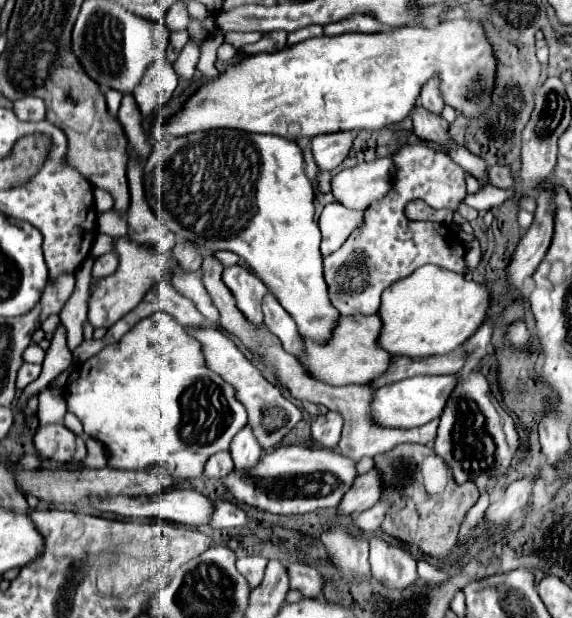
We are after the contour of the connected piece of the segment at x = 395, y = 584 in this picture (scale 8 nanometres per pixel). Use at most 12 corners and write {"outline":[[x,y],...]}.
{"outline":[[370,539],[374,579],[402,591],[418,581],[410,553]]}

